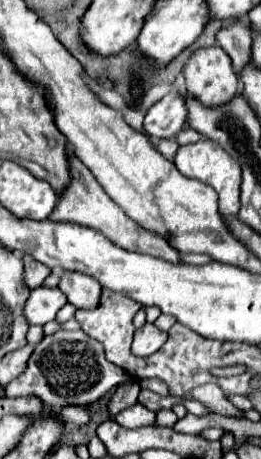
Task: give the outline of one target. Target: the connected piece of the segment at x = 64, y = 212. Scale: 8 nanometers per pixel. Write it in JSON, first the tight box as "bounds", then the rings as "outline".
{"bounds":[50,153,180,263],"outline":[[[68,153],[68,169],[70,169],[70,183],[66,185],[66,189],[62,189],[62,195],[58,197],[58,203],[50,215],[52,221],[74,221],[74,223],[86,225],[96,231],[102,231],[110,241],[114,241],[118,247],[122,247],[126,251],[146,253],[152,257],[166,259],[170,263],[178,263],[178,257],[180,257],[178,251],[172,249],[166,243],[166,239],[162,239],[150,231],[146,233],[146,229],[142,229],[136,221],[126,217],[126,213],[114,201],[110,201],[110,197],[106,195],[102,185],[98,185],[96,177],[72,153]]]}

